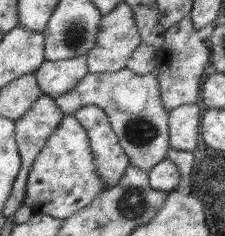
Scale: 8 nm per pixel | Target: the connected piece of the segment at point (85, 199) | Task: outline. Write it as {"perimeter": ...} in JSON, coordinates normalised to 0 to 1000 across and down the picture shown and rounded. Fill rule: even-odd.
{"perimeter":[[[293,487],[129,725],[111,873],[151,886],[151,907],[200,907],[267,932],[320,924],[409,864],[480,792],[427,712],[396,564],[333,487]]]}

